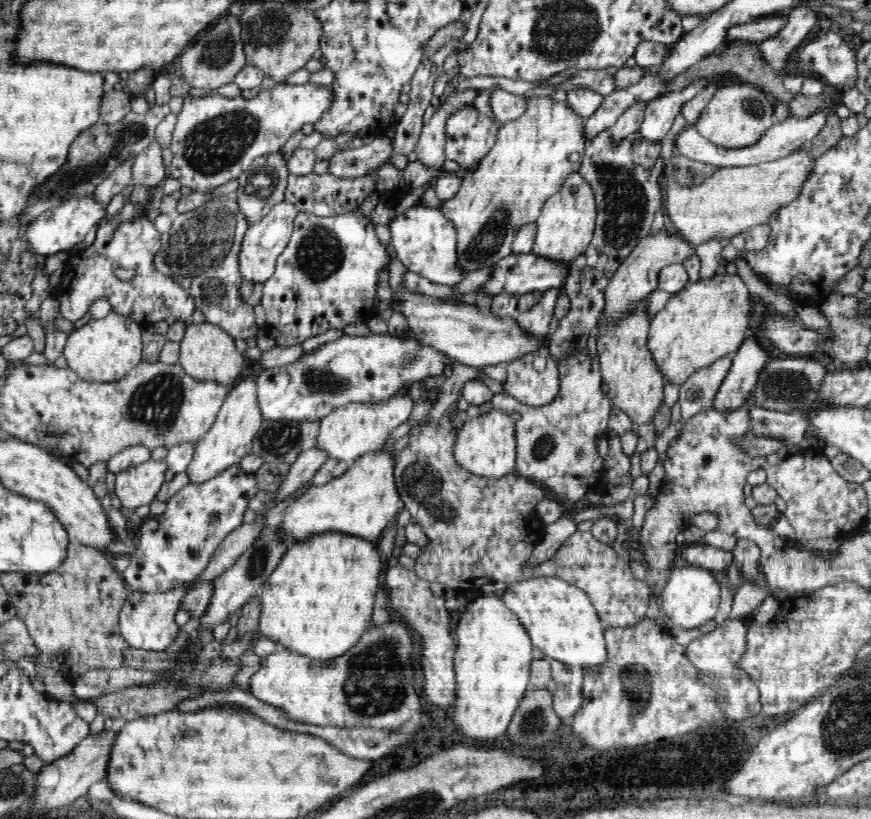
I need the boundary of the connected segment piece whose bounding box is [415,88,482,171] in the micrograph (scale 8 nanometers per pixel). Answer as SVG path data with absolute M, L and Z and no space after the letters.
M470 89L458 92L456 90L435 109L430 120L422 127L415 152L417 160L426 166L441 171L445 157L445 124L448 117L466 106L473 105L474 98L482 91Z

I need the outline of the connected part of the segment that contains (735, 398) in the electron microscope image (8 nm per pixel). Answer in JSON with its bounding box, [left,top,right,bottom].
[711,334,772,412]

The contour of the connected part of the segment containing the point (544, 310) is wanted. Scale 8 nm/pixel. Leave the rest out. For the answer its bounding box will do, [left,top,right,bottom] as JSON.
[515,288,559,337]

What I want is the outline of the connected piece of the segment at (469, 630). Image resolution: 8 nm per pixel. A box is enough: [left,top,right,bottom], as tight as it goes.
[449,595,533,740]

